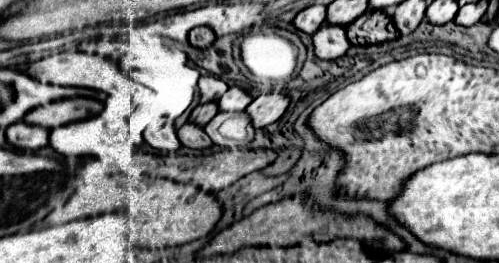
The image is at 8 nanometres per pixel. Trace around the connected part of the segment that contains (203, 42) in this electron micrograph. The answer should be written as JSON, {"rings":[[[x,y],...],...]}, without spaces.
{"rings":[[[196,27],[188,33],[188,41],[192,47],[198,47],[198,49],[208,49],[212,43],[214,43],[216,35],[212,35],[212,29],[208,27]]]}

